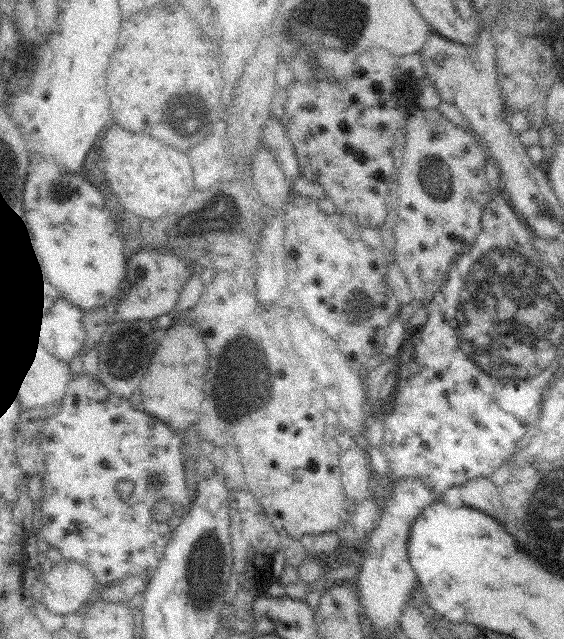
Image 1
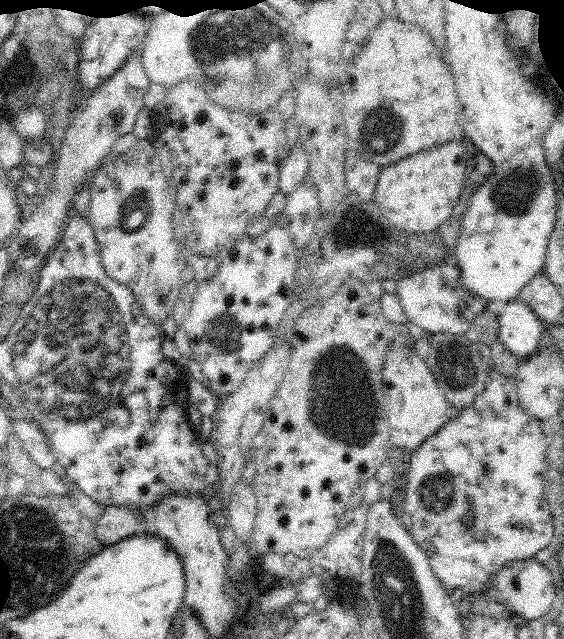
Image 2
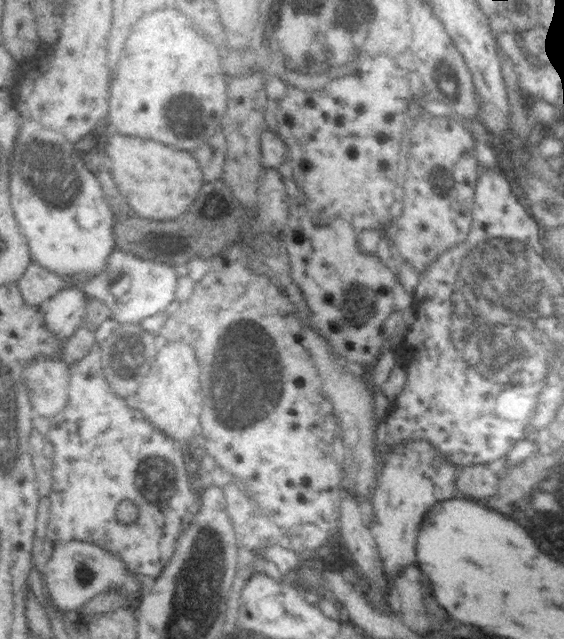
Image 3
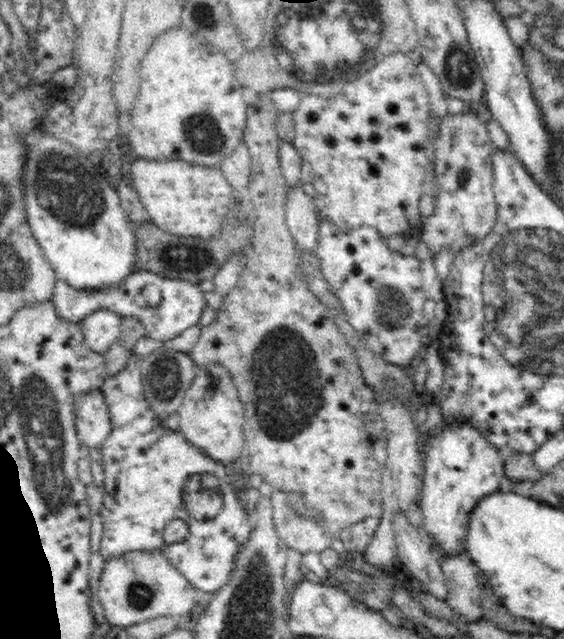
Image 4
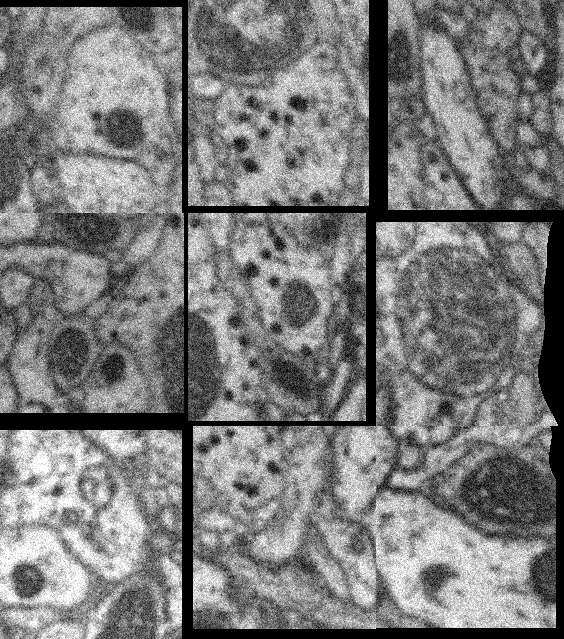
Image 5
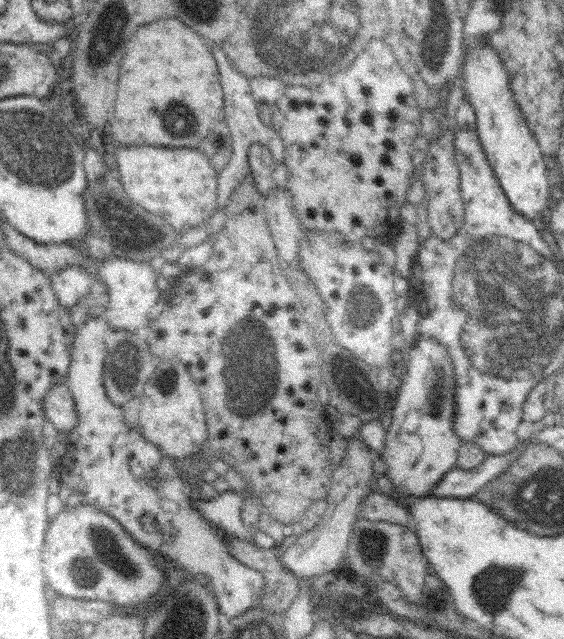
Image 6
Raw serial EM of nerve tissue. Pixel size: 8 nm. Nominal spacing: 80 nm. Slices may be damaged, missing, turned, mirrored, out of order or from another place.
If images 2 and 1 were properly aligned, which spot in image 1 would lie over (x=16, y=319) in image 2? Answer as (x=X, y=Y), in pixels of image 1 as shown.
(x=563, y=278)

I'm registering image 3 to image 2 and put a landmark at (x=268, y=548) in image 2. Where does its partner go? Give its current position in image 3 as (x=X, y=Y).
(x=327, y=523)

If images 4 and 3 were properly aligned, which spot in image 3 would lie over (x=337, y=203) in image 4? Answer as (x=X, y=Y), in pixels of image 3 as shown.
(x=312, y=197)

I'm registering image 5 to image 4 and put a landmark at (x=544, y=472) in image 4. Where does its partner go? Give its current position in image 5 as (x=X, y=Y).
(x=438, y=472)

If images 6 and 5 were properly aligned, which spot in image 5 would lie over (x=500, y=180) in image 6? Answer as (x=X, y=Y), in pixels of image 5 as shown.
(x=460, y=181)

